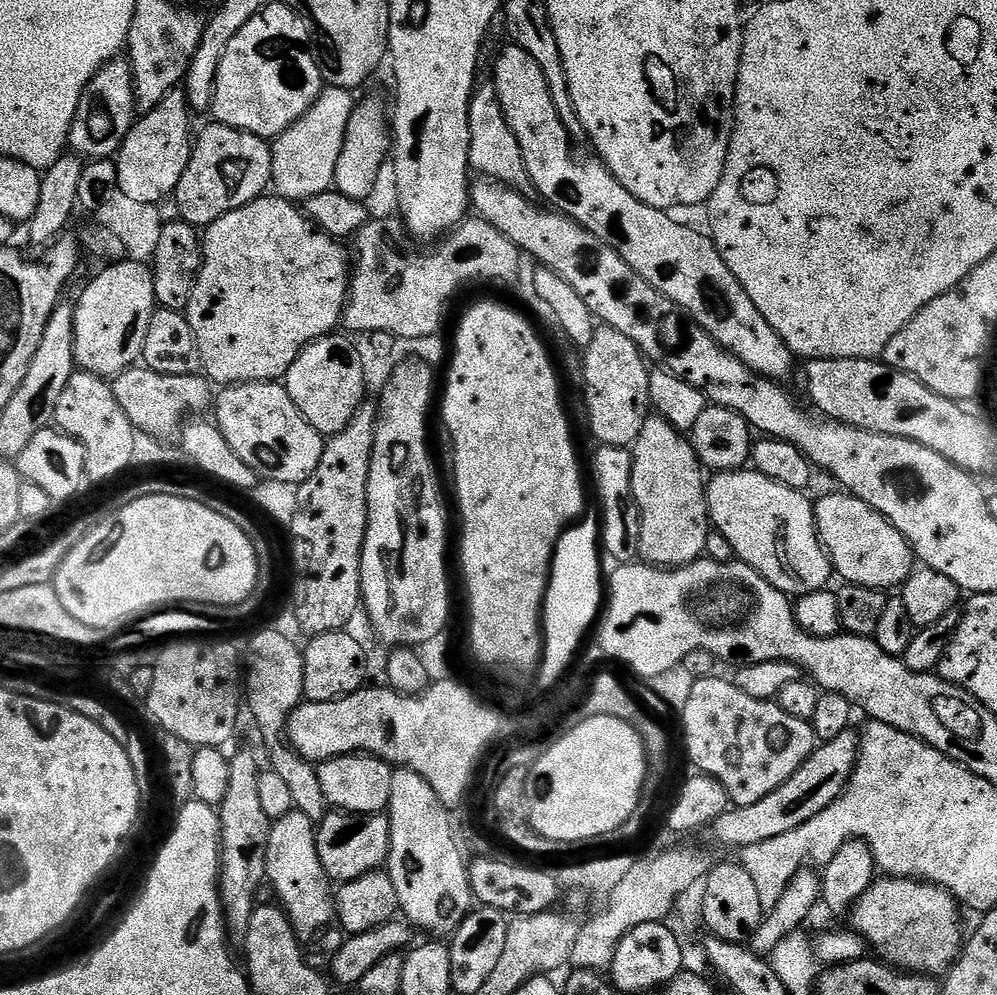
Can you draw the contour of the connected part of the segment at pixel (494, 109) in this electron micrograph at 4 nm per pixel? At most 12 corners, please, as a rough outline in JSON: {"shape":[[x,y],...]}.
{"shape":[[495,83],[468,107],[471,171],[527,193],[526,158]]}

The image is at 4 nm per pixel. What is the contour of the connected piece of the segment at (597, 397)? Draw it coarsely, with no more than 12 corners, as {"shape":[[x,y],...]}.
{"shape":[[597,327],[584,404],[601,445],[627,448],[650,415],[650,368],[622,330]]}

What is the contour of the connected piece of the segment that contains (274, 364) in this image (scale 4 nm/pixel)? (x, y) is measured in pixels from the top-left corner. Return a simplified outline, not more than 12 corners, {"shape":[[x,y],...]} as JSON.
{"shape":[[279,194],[203,233],[186,315],[217,385],[335,333],[345,245]]}

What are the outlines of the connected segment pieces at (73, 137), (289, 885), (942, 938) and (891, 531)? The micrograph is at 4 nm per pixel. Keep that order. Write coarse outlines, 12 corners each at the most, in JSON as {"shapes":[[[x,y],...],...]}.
{"shapes":[[[132,66],[90,78],[68,135],[88,160],[115,157],[137,116]],[[313,820],[272,821],[267,883],[300,938],[334,920]],[[877,878],[850,928],[905,974],[944,974],[962,951],[958,901]],[[857,496],[814,504],[816,532],[844,584],[899,589],[908,539]]]}

